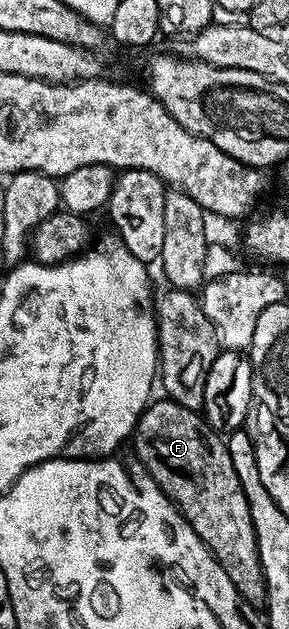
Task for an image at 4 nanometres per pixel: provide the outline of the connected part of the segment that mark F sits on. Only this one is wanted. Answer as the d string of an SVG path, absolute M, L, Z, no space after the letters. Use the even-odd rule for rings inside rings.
M171 399L163 400L153 400L136 425L134 442L136 441L136 455L144 464L141 465L143 472L151 475L154 483L158 483L161 491L178 506L180 514L187 519L190 527L194 527L202 543L208 545L214 559L222 565L241 596L255 607L263 606L268 600L268 592L258 555L254 519L250 519L248 496L238 479L238 471L234 471L234 463L230 463L230 451L225 438L209 427L197 410L182 407Z

